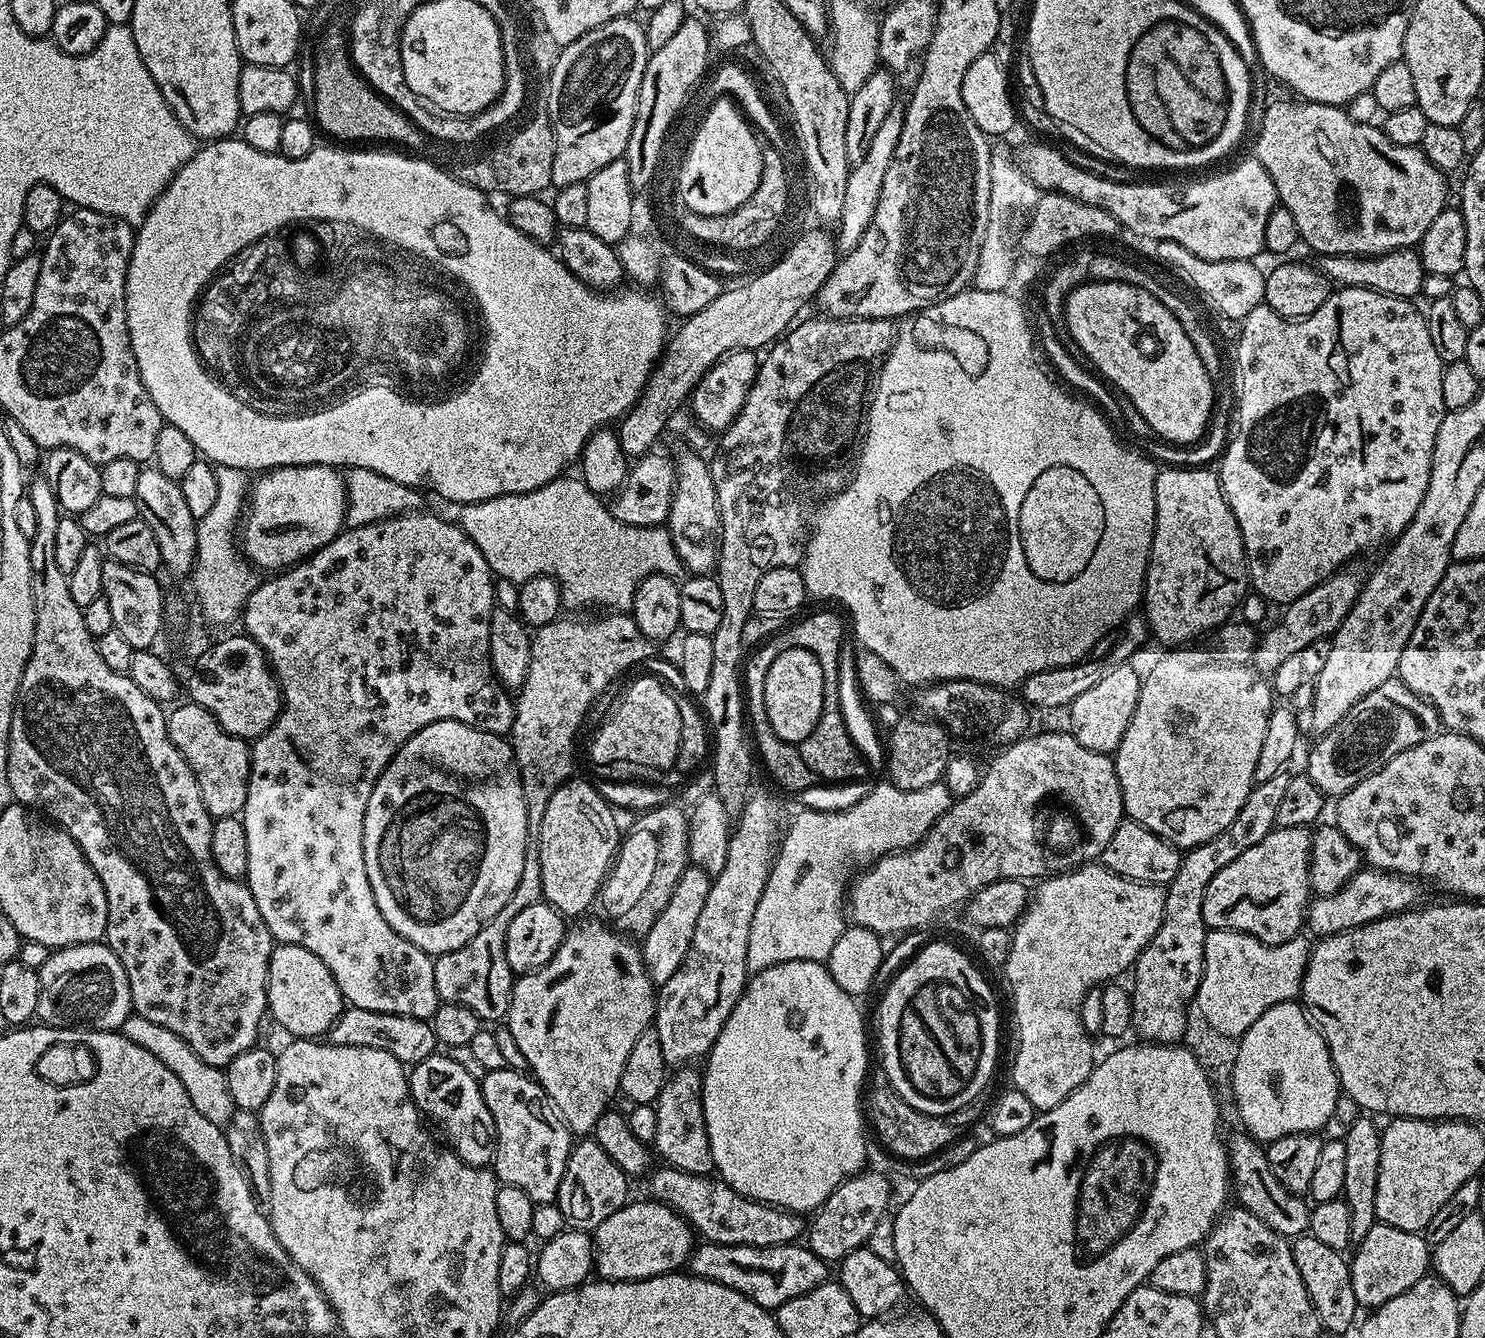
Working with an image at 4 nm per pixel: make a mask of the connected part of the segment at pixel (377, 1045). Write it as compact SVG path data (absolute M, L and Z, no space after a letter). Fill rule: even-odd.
M351 1006L345 1007L344 1013L336 1019L334 1026L326 1033L326 1040L338 1046L370 1046L374 1050L386 1050L386 1054L394 1054L394 1058L398 1058L405 1066L422 1062L438 1048L429 1021L398 1014L378 1014Z

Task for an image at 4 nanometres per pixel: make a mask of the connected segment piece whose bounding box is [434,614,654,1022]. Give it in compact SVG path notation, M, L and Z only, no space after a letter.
M564 614L552 620L546 626L535 629L531 633L530 670L526 674L526 682L514 696L516 713L510 733L512 757L516 759L516 769L520 771L522 794L526 798L526 830L528 845L526 858L522 862L522 878L518 878L518 886L514 886L514 894L506 901L506 906L484 923L484 927L466 942L466 946L458 946L458 950L450 950L446 954L435 957L434 986L438 990L441 1001L446 1004L466 1006L466 1010L474 1010L481 1021L503 1021L508 1014L514 973L510 962L506 962L506 930L526 906L534 906L542 900L542 870L538 862L538 834L542 830L542 814L546 814L546 806L558 786L562 786L573 775L572 751L576 748L575 736L580 727L585 727L587 712L603 692L609 691L610 683L619 672L632 668L635 664L643 665L653 659L653 641L644 637L642 630L633 622L628 614Z

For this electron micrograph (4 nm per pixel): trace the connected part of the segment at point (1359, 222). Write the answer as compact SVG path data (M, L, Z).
M1299 99L1276 100L1264 112L1264 117L1260 120L1260 133L1256 136L1256 152L1254 159L1270 174L1270 178L1276 187L1277 201L1286 210L1290 210L1290 215L1294 217L1294 223L1298 225L1298 234L1301 241L1316 251L1320 256L1333 256L1334 254L1346 254L1347 256L1381 256L1387 252L1393 252L1399 248L1416 248L1420 243L1422 234L1426 234L1430 222L1438 218L1438 214L1449 203L1448 184L1445 173L1434 167L1426 158L1426 154L1421 152L1419 147L1398 146L1390 142L1390 138L1384 132L1383 127L1375 123L1363 124L1354 122L1343 107L1335 104L1313 104L1311 102L1301 102Z

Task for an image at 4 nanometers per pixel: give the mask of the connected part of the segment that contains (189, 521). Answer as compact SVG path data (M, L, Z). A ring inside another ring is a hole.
M155 466L141 467L138 474L138 490L134 497L142 518L154 530L154 538L158 538L161 565L178 575L187 577L196 562L196 522L197 517L190 514L186 502L182 498L179 483Z

